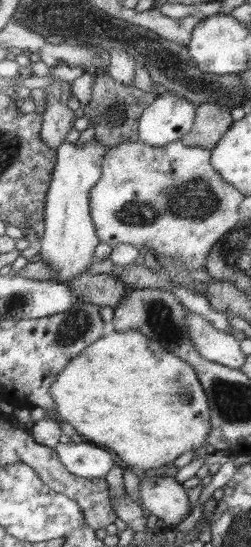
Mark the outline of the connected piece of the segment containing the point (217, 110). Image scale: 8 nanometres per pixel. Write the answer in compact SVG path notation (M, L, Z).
M203 103L199 105L199 126L195 126L195 134L185 134L181 138L184 144L206 147L207 150L215 148L222 140L223 134L231 128L234 120L227 107L219 103Z

